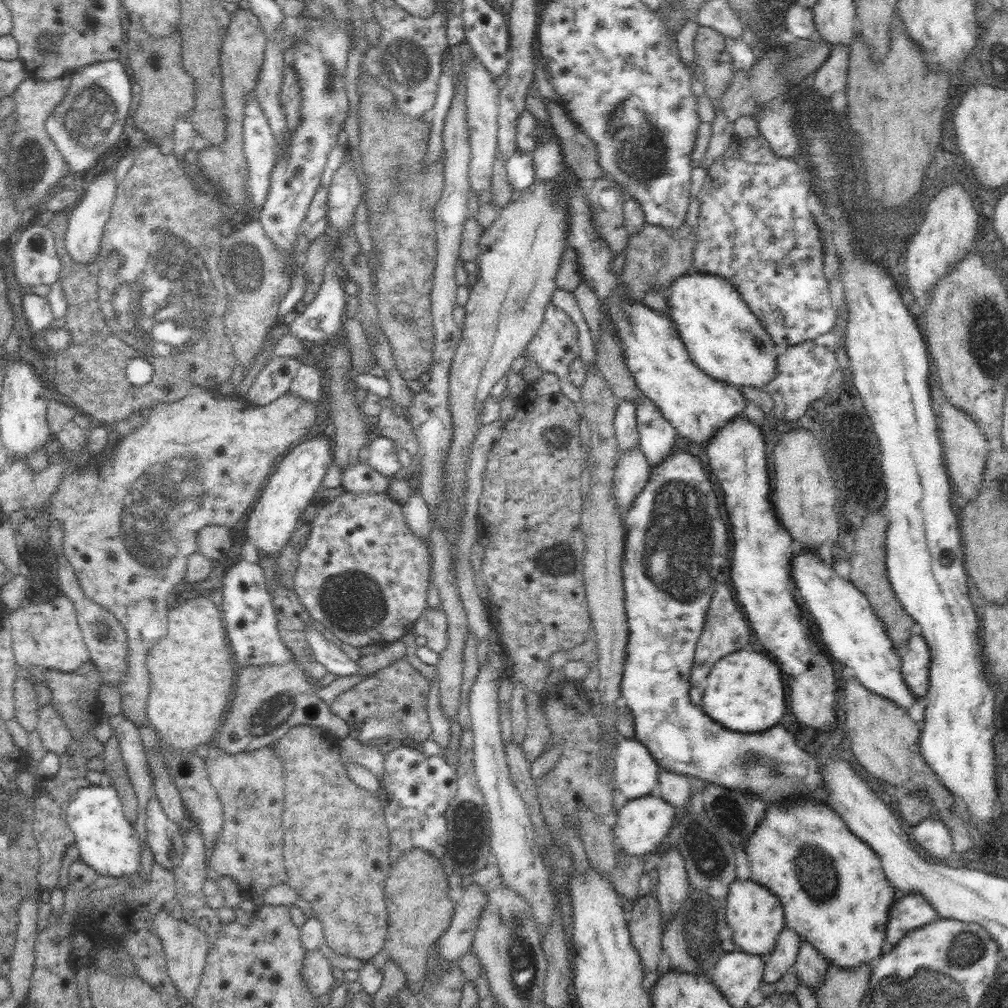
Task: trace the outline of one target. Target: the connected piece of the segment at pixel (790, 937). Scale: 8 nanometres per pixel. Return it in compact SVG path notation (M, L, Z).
M786 926L778 935L775 947L770 952L770 960L765 963L763 980L765 982L776 982L783 974L795 964L802 938L796 931Z

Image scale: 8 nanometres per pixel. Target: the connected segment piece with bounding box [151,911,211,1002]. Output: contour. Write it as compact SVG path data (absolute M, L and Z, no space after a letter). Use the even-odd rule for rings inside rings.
M160 911L151 920L151 931L157 934L161 940L168 974L174 981L179 994L185 998L186 1002L193 1002L197 988L200 986L199 980L203 973L207 954L211 948L207 934L189 922L175 919L168 911Z

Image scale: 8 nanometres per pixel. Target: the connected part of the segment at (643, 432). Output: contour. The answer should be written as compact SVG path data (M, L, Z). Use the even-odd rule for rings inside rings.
M642 393L638 398L636 414L639 447L644 451L653 469L664 457L674 451L677 430L654 405L654 402Z

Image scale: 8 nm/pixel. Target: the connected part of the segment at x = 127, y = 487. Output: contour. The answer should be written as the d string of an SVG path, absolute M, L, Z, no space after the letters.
M195 384L185 393L182 399L163 399L150 408L146 422L120 441L117 452L115 452L115 458L109 458L107 454L103 453L95 455L87 466L81 466L74 472L69 472L67 477L58 485L57 491L52 495L48 520L50 520L50 523L52 521L60 523L63 528L62 552L73 566L81 589L90 600L113 612L115 617L125 626L129 646L127 656L129 671L122 677L118 691L122 697L122 714L128 717L136 726L144 723L149 724L146 716L146 692L148 692L148 684L150 684L150 674L148 674L146 657L149 655L150 649L166 636L167 612L169 611L168 596L175 592L174 586L185 578L187 559L198 550L198 531L211 524L232 528L234 524L238 524L238 520L248 510L253 508L254 500L257 499L258 494L268 482L271 473L274 472L276 458L286 455L292 447L303 441L303 438L310 432L310 428L314 426L314 420L317 416L316 405L317 403L298 398L296 394L289 390L285 396L278 398L267 406L260 407L248 403L247 398L226 397L212 388L206 389L200 384Z

